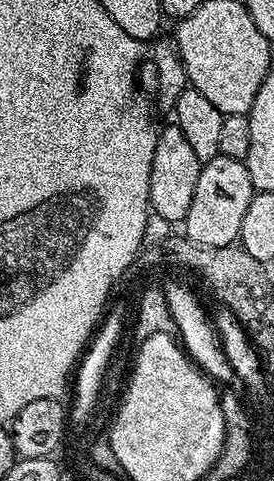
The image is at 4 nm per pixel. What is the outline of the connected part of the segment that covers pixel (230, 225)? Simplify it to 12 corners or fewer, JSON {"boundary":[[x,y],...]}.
{"boundary":[[242,160],[202,163],[184,238],[236,244],[254,194]]}

